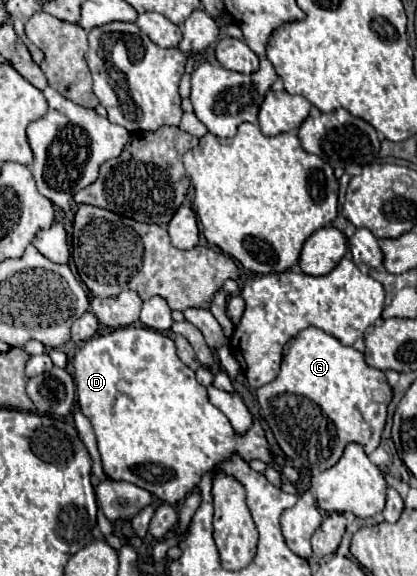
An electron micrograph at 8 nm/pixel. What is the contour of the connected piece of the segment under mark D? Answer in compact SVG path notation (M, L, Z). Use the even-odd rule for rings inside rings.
M130 325L108 335L96 335L76 351L72 367L76 397L80 401L82 413L94 427L104 473L114 481L134 483L150 491L156 499L172 505L174 501L182 501L198 485L206 471L226 461L232 453L238 453L246 461L272 461L260 423L254 421L246 435L236 435L226 415L208 401L208 393L196 381L194 371L182 365L178 359L174 341L162 333Z

